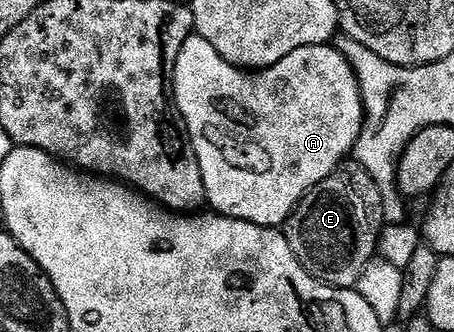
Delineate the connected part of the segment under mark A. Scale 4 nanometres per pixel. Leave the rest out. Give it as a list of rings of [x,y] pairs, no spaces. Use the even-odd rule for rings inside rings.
[[[192,35],[189,39],[185,39],[185,47],[181,47],[181,55],[177,55],[173,84],[175,86],[175,105],[185,119],[195,154],[199,160],[201,175],[205,179],[207,205],[215,208],[212,210],[216,214],[232,217],[238,221],[248,221],[254,225],[286,226],[292,211],[299,206],[299,200],[352,156],[363,126],[363,96],[359,90],[359,81],[355,78],[353,67],[347,62],[345,55],[341,55],[335,50],[334,44],[331,43],[301,47],[297,51],[293,51],[293,55],[285,55],[285,59],[281,59],[281,63],[270,65],[267,69],[248,71],[239,69],[225,59],[221,59],[221,55],[217,55],[217,51],[213,51],[212,45],[205,43],[205,39],[201,39],[198,35]]]

